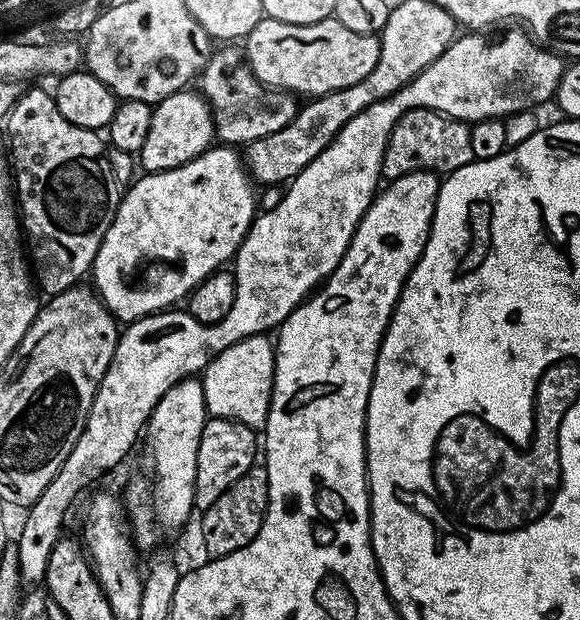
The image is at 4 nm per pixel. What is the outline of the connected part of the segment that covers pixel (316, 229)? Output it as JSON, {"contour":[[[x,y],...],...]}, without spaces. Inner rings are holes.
{"contour":[[[510,28],[514,29],[500,34],[499,37],[486,37],[490,35],[482,31],[467,32],[467,37],[459,36],[446,48],[444,55],[424,67],[424,71],[420,71],[420,75],[416,75],[412,83],[408,83],[388,99],[372,103],[372,107],[360,111],[360,115],[344,123],[334,142],[324,151],[320,151],[320,155],[316,155],[316,159],[312,159],[312,163],[308,163],[308,167],[304,167],[304,171],[296,174],[293,181],[285,186],[286,194],[271,209],[266,209],[263,213],[261,210],[250,224],[250,230],[240,243],[232,261],[236,299],[224,319],[216,323],[200,323],[185,308],[171,307],[161,313],[149,313],[139,321],[131,321],[119,332],[116,351],[92,399],[86,426],[80,439],[76,439],[76,447],[72,447],[72,455],[64,459],[64,467],[56,471],[52,483],[44,487],[40,499],[36,499],[33,505],[25,510],[26,522],[16,538],[23,582],[45,582],[50,556],[63,536],[62,524],[66,521],[70,504],[81,495],[82,488],[89,481],[94,481],[101,473],[116,468],[129,455],[130,448],[137,441],[139,444],[140,434],[145,430],[150,413],[163,395],[172,391],[176,383],[189,377],[198,377],[209,367],[212,359],[216,359],[220,351],[228,351],[232,343],[240,343],[249,337],[261,337],[277,330],[278,326],[284,323],[284,319],[292,315],[294,308],[301,305],[336,271],[340,259],[348,251],[356,227],[379,192],[378,181],[380,182],[382,177],[384,151],[388,147],[392,127],[396,127],[400,115],[412,109],[431,109],[467,123],[492,121],[511,117],[514,113],[537,110],[537,105],[544,104],[549,97],[551,100],[557,94],[558,84],[564,72],[563,58],[549,49],[543,49],[525,28]]]}

